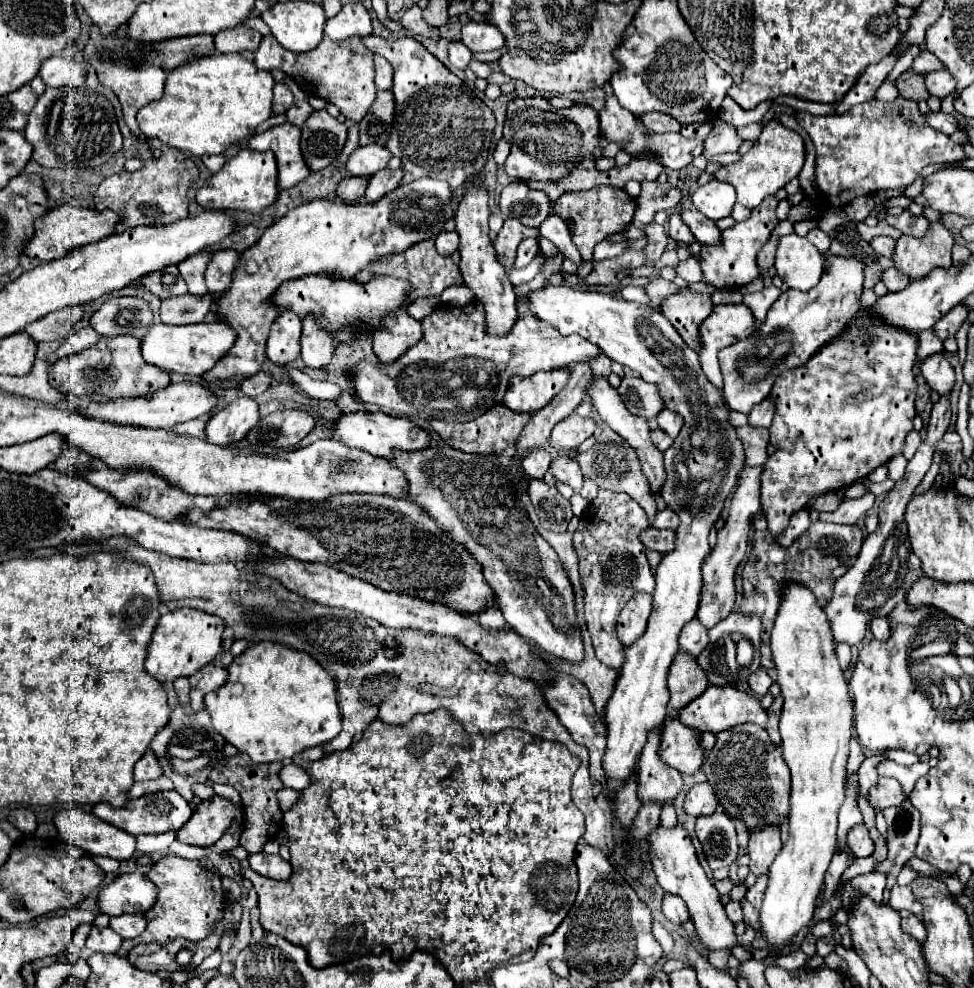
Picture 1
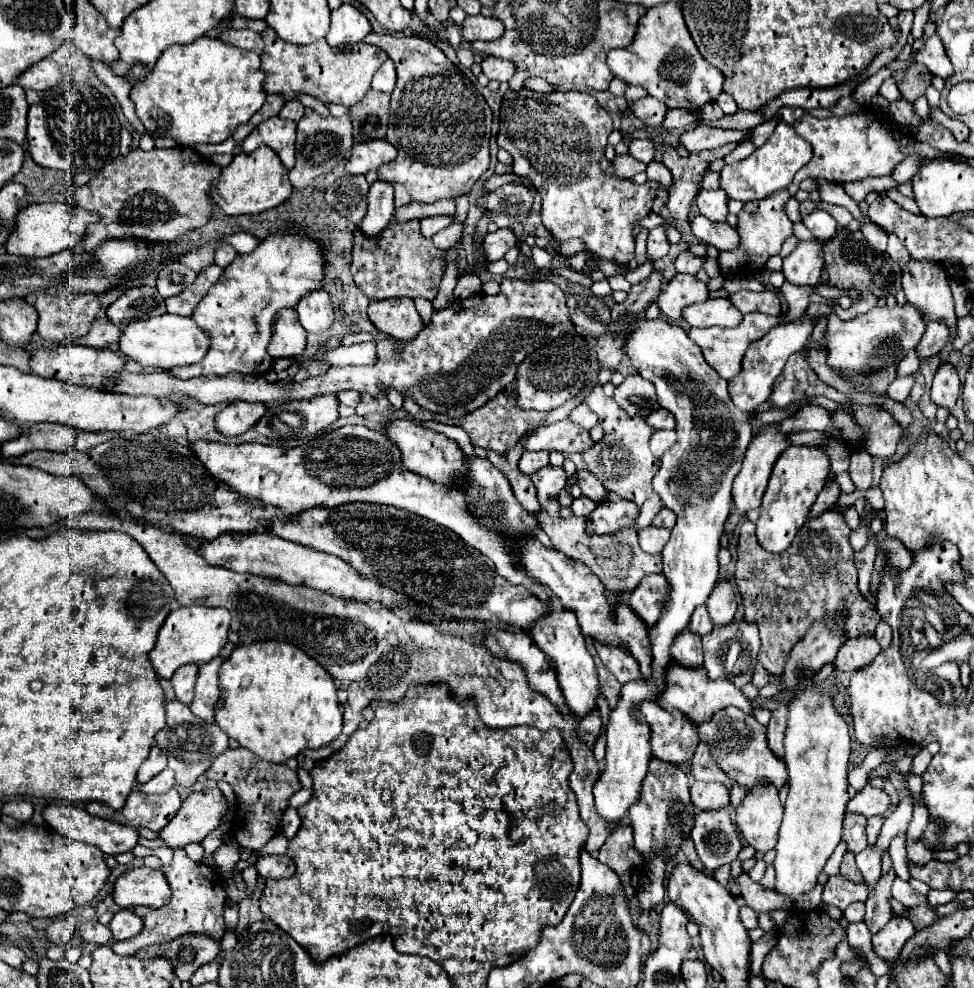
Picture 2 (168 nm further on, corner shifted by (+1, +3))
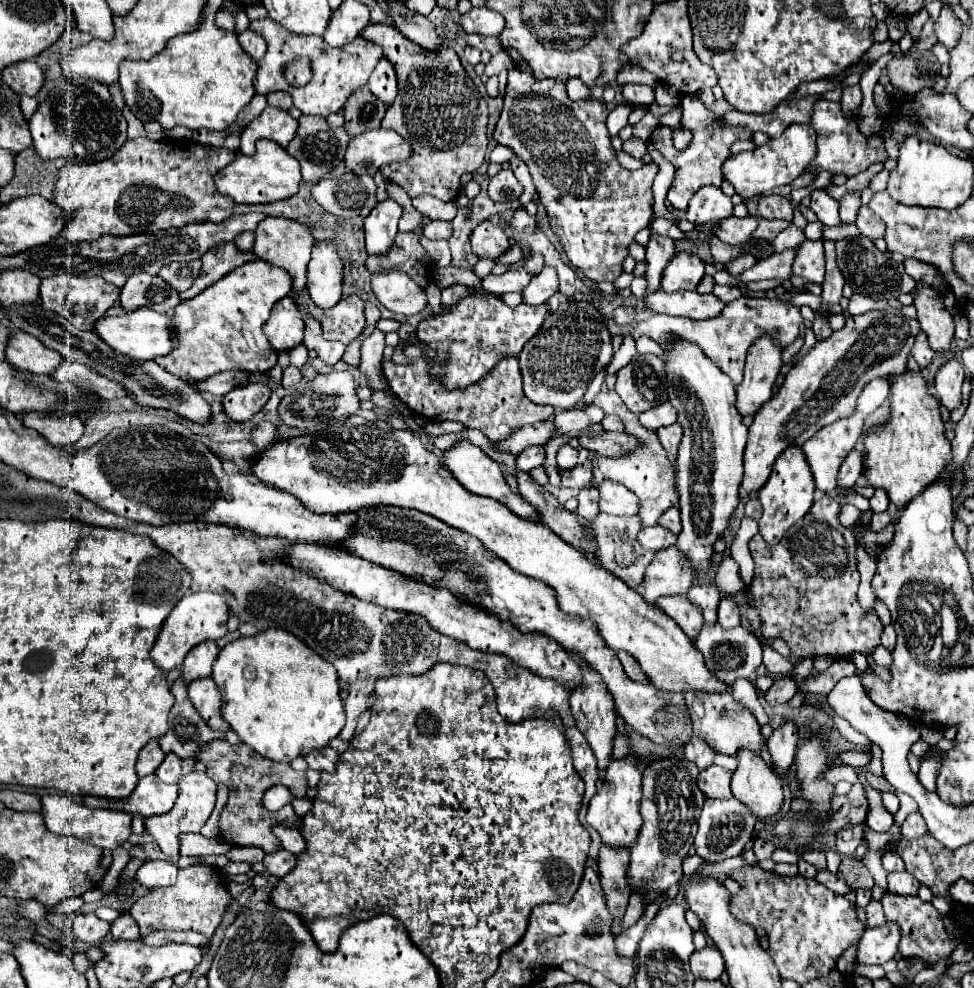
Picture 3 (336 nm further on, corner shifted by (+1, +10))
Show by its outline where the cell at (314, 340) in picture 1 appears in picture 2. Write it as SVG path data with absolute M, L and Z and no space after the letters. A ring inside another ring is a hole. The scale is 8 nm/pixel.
M312 290L304 296L296 306L300 324L308 334L324 332L334 322L334 308L330 302L330 294L326 290Z

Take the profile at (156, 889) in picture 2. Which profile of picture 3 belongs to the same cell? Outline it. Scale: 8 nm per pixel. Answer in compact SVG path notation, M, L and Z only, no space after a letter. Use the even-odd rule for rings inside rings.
M146 861L138 871L134 881L140 883L146 889L156 889L156 887L166 887L166 885L174 885L176 881L176 865L166 863L166 861Z

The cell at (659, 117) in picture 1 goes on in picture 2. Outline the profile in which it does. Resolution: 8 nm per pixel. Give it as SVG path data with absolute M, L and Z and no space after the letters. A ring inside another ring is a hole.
M652 96L640 98L640 100L630 104L630 112L650 128L656 128L656 126L662 124L662 120L666 116L666 110L668 110L666 104L662 104L660 100L656 100Z

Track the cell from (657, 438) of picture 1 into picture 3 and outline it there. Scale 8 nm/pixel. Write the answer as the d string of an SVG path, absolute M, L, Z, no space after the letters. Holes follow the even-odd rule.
M674 423L674 425L668 425L668 427L658 429L656 435L658 435L662 447L666 449L668 457L674 459L674 457L676 457L676 451L678 451L678 443L680 443L680 439L682 439L682 427L680 427L678 423Z

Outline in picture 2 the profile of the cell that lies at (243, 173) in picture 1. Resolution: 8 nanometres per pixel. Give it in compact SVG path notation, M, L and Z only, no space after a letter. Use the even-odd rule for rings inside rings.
M260 146L252 154L236 154L234 160L226 168L222 168L216 190L220 196L220 210L228 216L242 216L276 208L290 198L292 184L288 180L288 170L282 166L276 152L268 146Z

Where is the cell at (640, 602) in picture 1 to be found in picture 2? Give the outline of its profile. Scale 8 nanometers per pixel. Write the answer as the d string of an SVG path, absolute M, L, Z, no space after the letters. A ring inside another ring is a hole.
M648 574L642 578L642 582L636 586L636 590L630 594L630 608L634 608L634 612L638 612L638 616L642 616L642 620L646 620L646 624L656 624L664 602L668 600L668 592L670 592L670 584L666 582L666 576L660 574Z

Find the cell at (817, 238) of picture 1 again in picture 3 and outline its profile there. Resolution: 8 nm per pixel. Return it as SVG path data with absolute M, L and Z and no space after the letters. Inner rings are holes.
M822 189L812 191L810 209L816 213L816 217L818 217L818 221L822 225L838 225L840 223L840 217L838 217L838 201L834 201Z

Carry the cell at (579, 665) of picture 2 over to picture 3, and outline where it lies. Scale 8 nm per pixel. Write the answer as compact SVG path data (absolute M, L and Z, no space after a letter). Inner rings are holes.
M580 661L580 665L582 665L582 685L578 685L578 689L572 689L570 707L578 729L582 731L582 735L586 737L598 759L598 769L606 769L612 763L612 739L616 735L614 701L606 693L606 685L602 685L602 677L598 677L598 673L594 673L594 669L590 669L584 661Z

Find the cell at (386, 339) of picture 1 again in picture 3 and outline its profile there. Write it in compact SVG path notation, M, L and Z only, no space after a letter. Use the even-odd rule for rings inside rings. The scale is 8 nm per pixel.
M382 273L372 277L376 299L394 315L412 317L426 309L426 293L406 273Z

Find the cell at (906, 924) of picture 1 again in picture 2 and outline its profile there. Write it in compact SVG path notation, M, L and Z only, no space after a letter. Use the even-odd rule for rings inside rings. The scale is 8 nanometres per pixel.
M892 918L880 932L872 934L872 950L884 960L896 960L906 940L914 934L914 926L906 918Z

